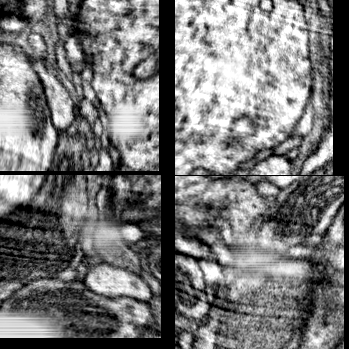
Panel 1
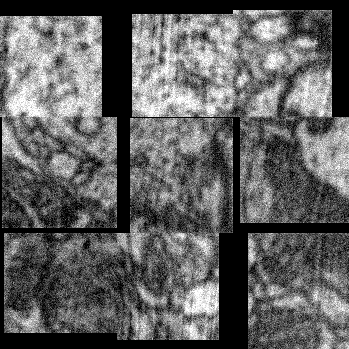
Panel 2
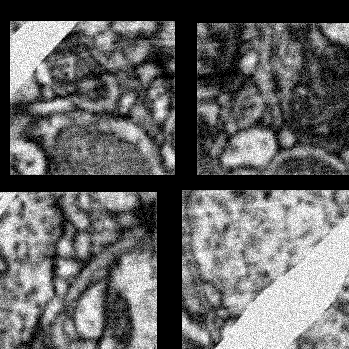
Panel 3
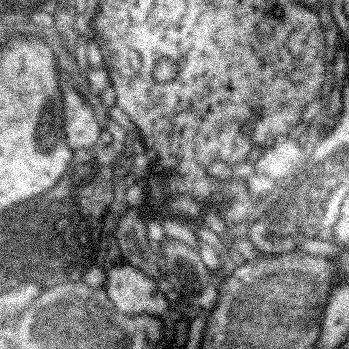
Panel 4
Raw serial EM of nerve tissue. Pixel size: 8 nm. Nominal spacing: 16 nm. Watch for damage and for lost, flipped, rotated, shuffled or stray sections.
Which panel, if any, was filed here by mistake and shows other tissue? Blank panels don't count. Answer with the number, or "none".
none

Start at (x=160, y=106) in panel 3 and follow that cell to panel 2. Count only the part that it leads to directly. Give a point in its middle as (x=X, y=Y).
(x=120, y=238)

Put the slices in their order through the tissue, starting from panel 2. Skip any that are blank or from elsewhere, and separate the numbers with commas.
2, 1, 4, 3

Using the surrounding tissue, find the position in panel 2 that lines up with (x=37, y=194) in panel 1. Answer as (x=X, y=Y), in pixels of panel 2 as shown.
(x=308, y=172)

